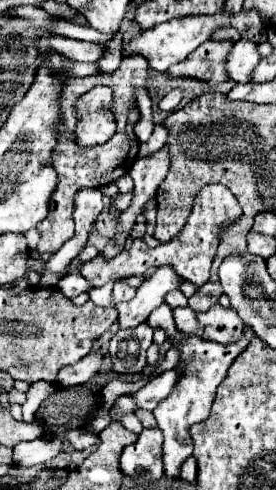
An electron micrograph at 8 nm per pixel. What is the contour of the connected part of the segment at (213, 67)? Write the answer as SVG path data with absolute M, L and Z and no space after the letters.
M206 40L202 46L198 46L184 62L178 62L176 66L170 66L168 76L194 76L212 84L224 82L228 78L226 74L226 56L228 50L234 46L234 42L214 42Z

